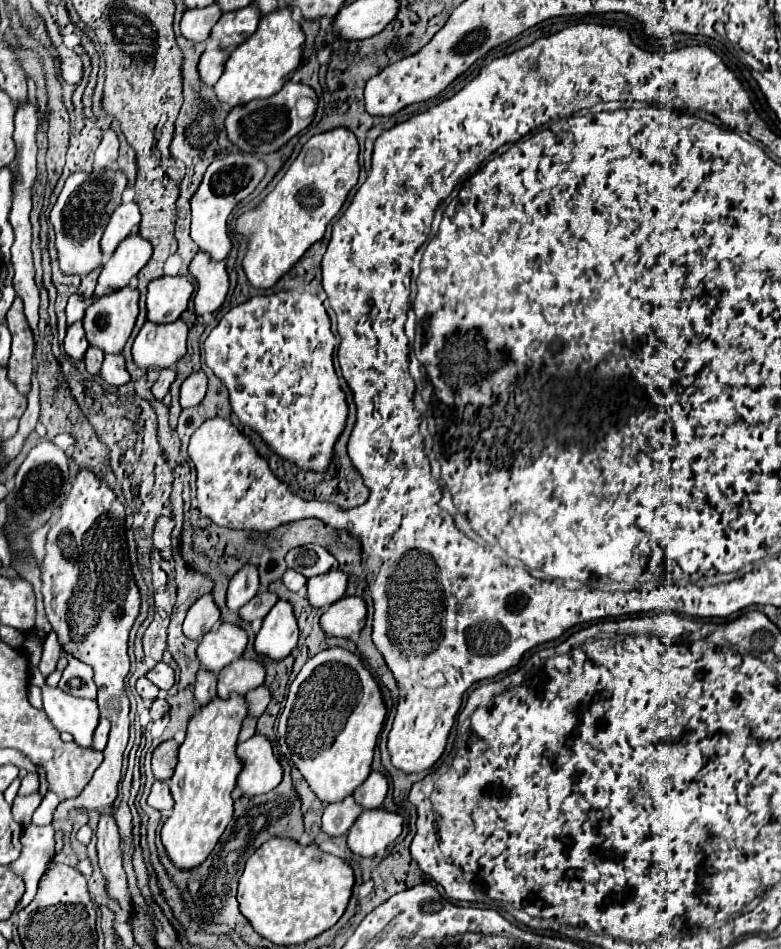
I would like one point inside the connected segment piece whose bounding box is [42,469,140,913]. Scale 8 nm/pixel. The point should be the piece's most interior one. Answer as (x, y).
(91, 599)

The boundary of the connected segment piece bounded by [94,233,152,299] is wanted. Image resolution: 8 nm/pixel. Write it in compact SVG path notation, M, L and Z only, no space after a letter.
M138 233L128 235L110 255L110 259L102 265L94 299L100 299L114 289L126 287L128 281L136 277L138 271L146 265L150 255L152 255L152 247L146 239L142 239Z

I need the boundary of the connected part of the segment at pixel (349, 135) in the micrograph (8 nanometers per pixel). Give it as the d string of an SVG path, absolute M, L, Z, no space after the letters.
M336 127L312 135L304 143L300 155L278 181L274 191L268 193L256 209L236 217L234 231L248 241L242 267L254 287L272 287L312 243L324 237L326 225L340 211L346 195L356 185L358 175L358 141L350 129Z

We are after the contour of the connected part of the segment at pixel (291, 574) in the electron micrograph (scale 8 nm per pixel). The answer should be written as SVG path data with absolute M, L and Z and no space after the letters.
M288 569L288 571L282 575L282 583L284 583L290 591L300 591L300 589L304 589L304 585L306 585L306 577L300 575L300 573L294 571L294 569Z

